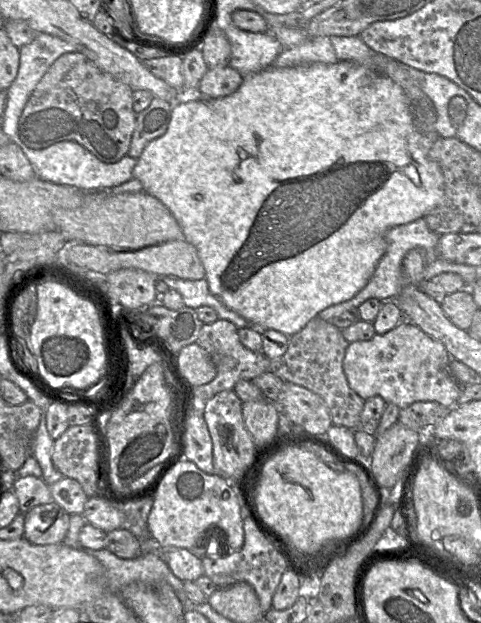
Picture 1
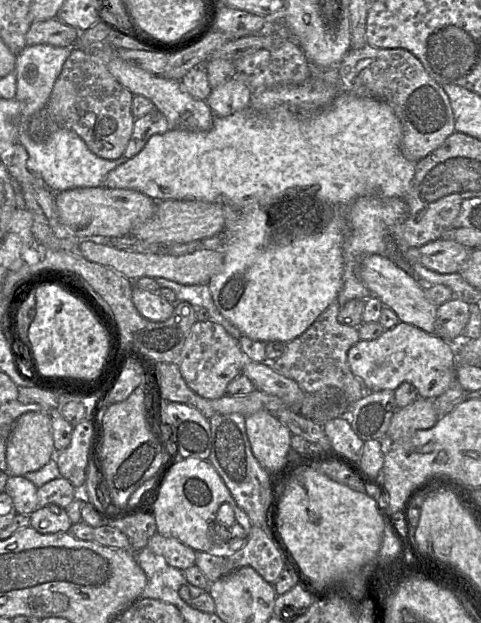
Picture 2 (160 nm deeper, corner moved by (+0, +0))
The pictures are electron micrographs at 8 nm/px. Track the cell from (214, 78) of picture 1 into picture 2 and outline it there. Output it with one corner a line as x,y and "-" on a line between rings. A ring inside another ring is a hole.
237,78
212,88
206,103
215,116
225,117
249,107
251,91

